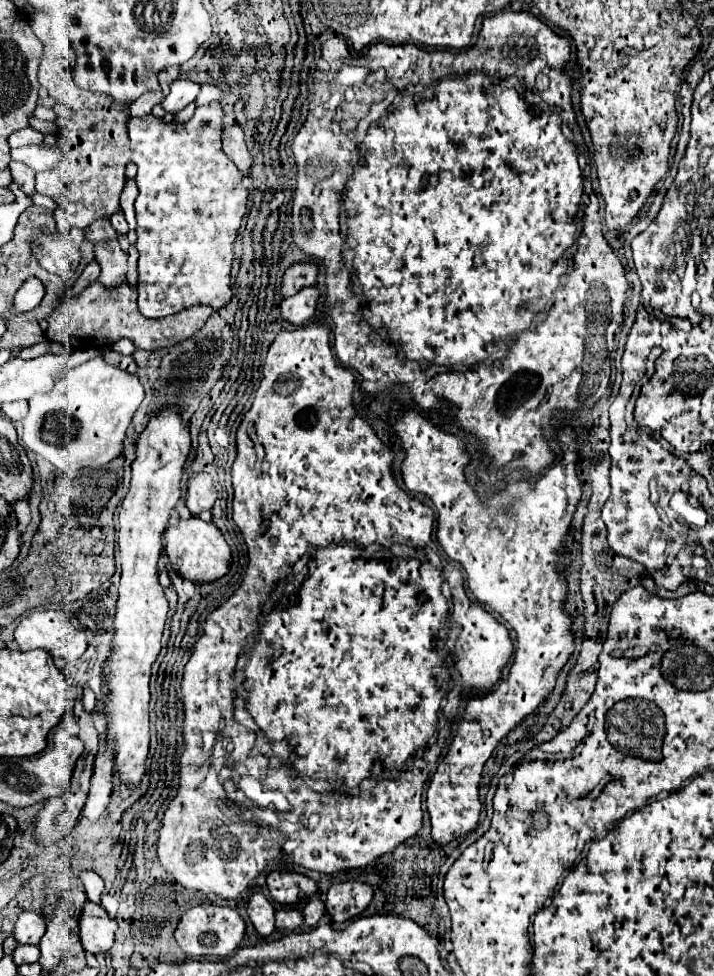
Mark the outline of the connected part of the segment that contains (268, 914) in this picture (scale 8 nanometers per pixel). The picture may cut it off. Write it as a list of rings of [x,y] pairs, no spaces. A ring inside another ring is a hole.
[[[261,893],[251,895],[251,899],[247,903],[247,915],[249,915],[251,923],[255,925],[255,929],[263,937],[273,933],[273,929],[275,929],[275,911],[273,911],[273,905],[267,901],[265,895],[261,895]]]

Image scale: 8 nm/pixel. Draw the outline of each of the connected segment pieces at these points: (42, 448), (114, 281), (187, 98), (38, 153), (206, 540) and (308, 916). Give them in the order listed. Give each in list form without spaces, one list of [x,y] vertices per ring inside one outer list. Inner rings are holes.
[[[97,355],[77,369],[63,371],[55,387],[43,397],[29,399],[29,413],[23,419],[23,445],[63,473],[103,467],[121,455],[125,429],[141,401],[139,377],[105,363]]]
[[[101,241],[95,245],[95,255],[97,255],[97,263],[101,265],[101,275],[97,281],[109,291],[121,285],[127,273],[127,255],[121,251],[119,243]]]
[[[179,77],[179,79],[171,81],[171,93],[165,97],[165,101],[161,105],[167,113],[179,113],[185,105],[195,101],[197,93],[199,93],[197,83],[193,83],[191,79],[181,79]]]
[[[29,145],[21,149],[11,149],[11,161],[21,161],[33,171],[45,171],[57,165],[61,153],[55,149],[43,149],[41,145]]]
[[[199,517],[181,519],[177,527],[165,531],[165,553],[173,565],[173,571],[193,583],[213,583],[229,573],[231,549],[221,531],[213,523],[205,523]]]
[[[311,897],[311,899],[307,901],[307,905],[303,907],[303,917],[305,917],[305,923],[307,923],[309,927],[315,927],[315,925],[321,921],[323,913],[325,913],[325,905],[323,905],[323,901],[317,899],[317,897]]]

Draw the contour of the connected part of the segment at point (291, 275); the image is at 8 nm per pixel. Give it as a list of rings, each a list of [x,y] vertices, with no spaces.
[[[301,261],[301,263],[291,265],[285,271],[281,291],[285,297],[289,297],[289,295],[295,295],[297,291],[301,291],[305,287],[315,285],[315,281],[317,281],[317,265],[313,261]]]

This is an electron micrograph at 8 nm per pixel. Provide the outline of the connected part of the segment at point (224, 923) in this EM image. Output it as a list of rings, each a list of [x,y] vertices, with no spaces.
[[[203,903],[203,905],[189,909],[181,917],[175,929],[175,939],[179,947],[187,953],[187,957],[193,957],[193,959],[231,957],[235,949],[239,947],[243,935],[245,935],[245,921],[241,919],[241,915],[231,907],[221,907],[221,905],[211,905],[211,903]]]

